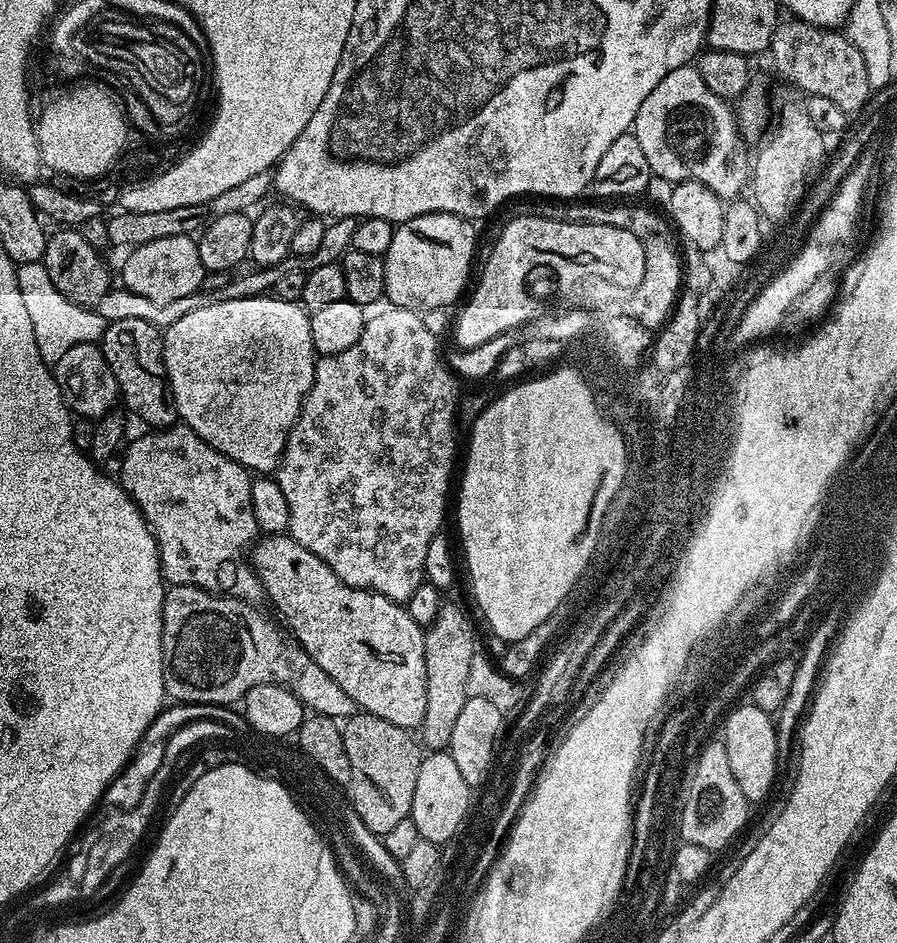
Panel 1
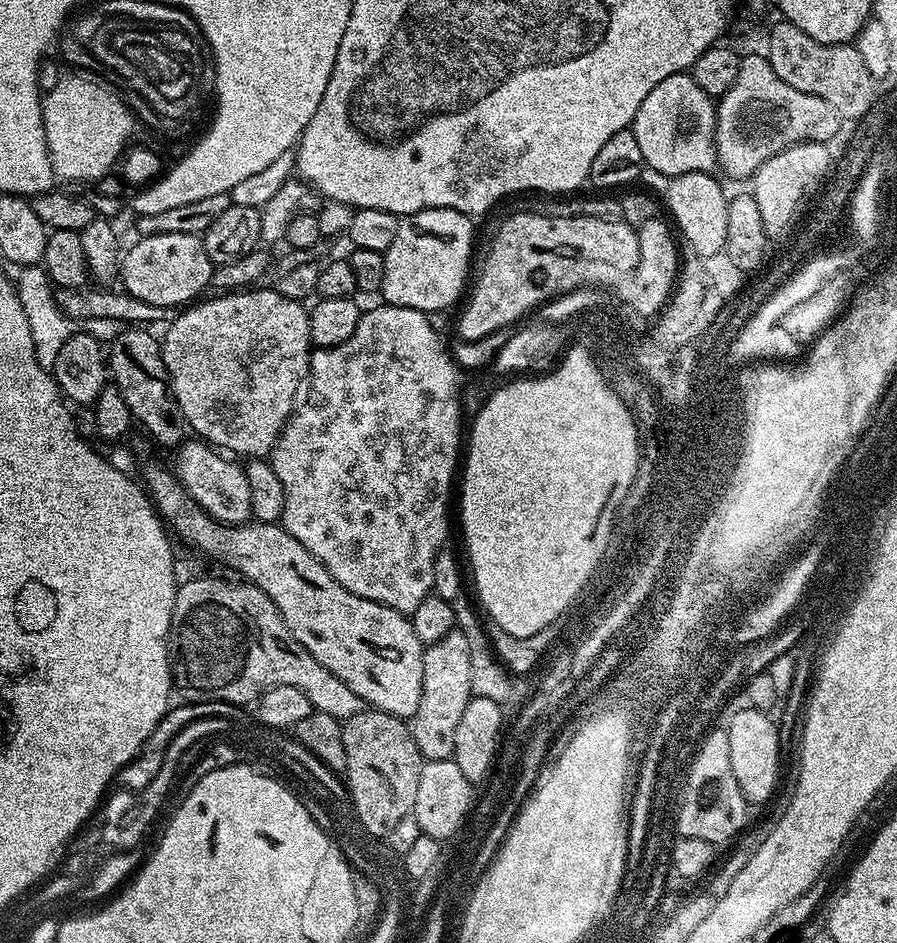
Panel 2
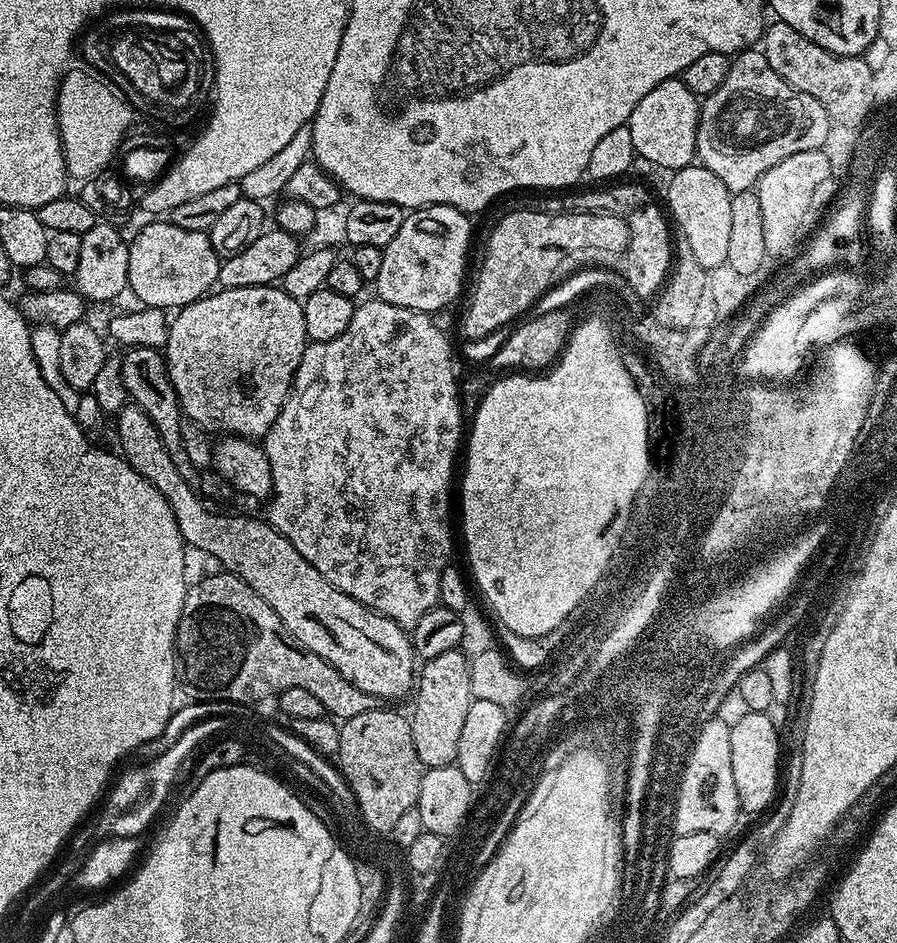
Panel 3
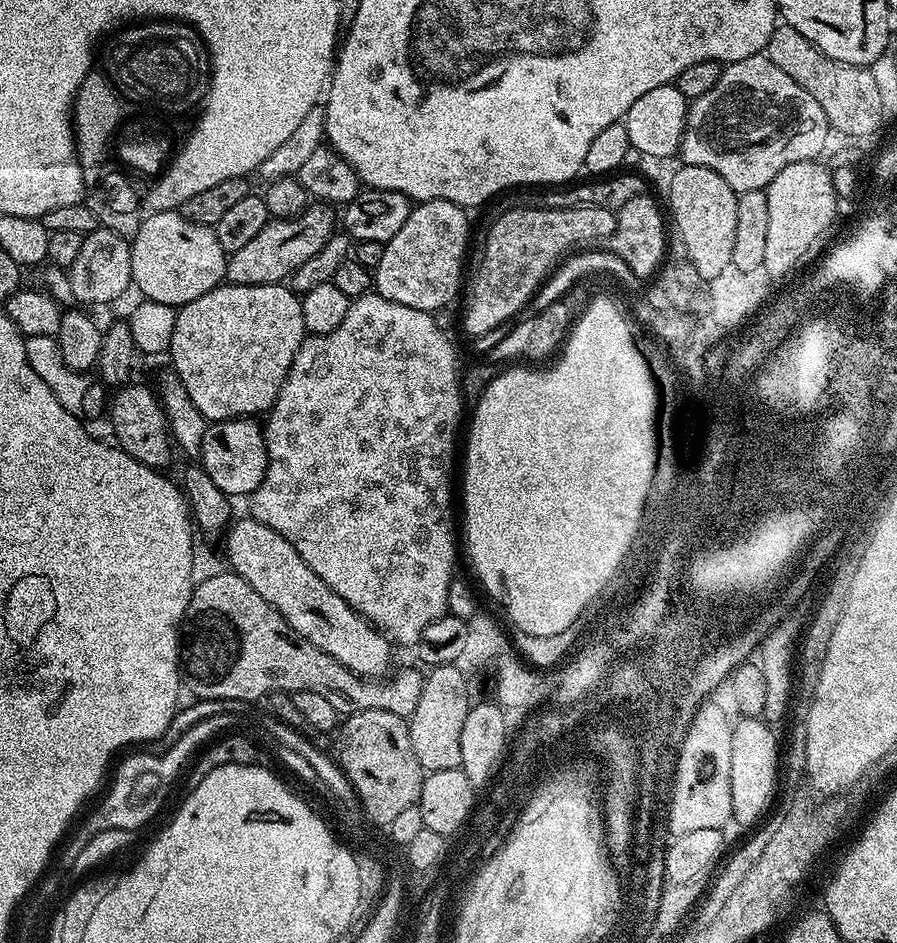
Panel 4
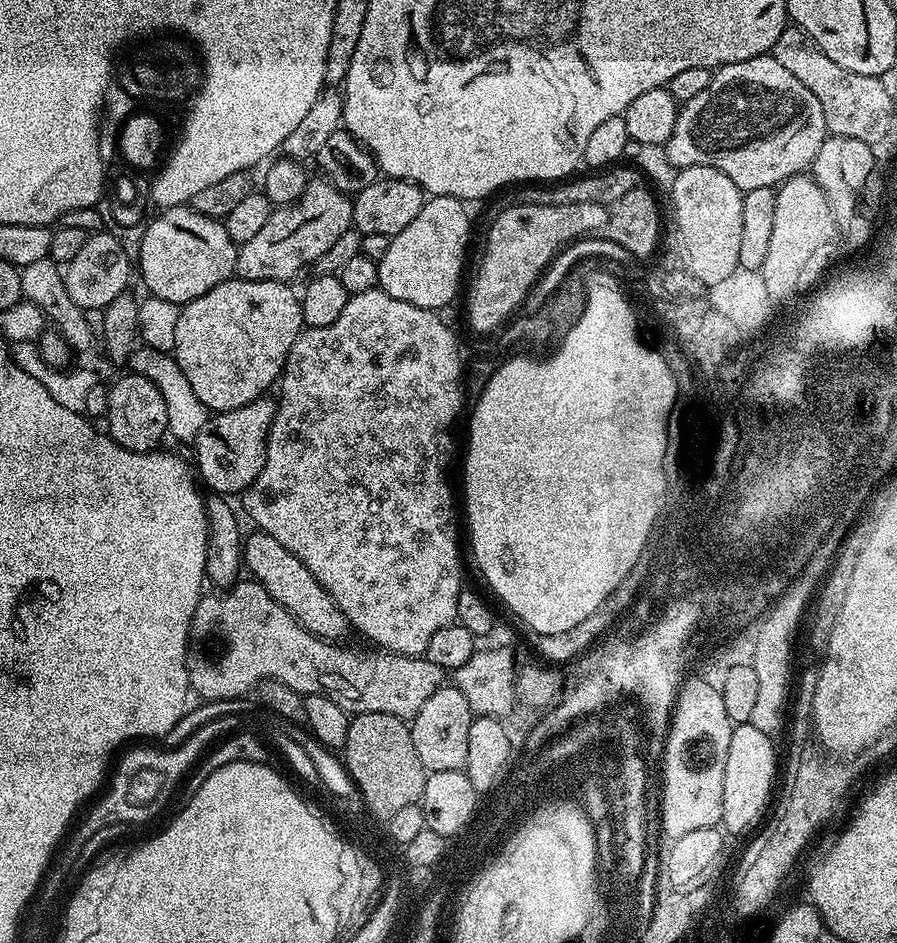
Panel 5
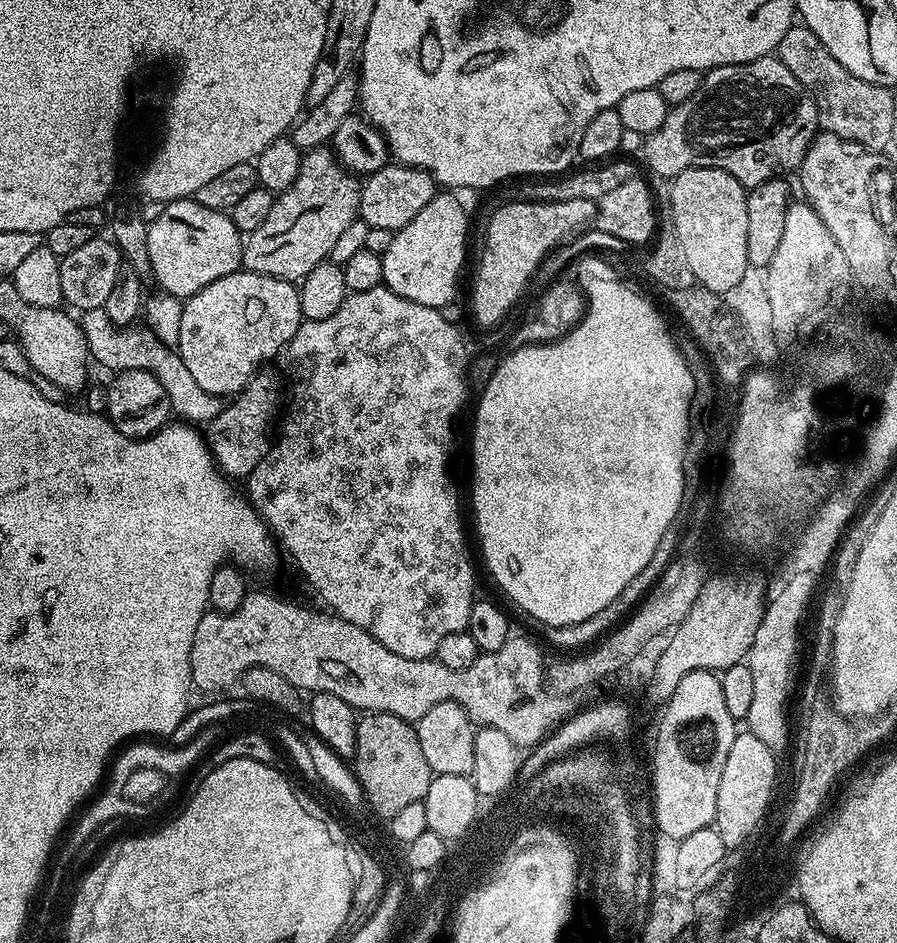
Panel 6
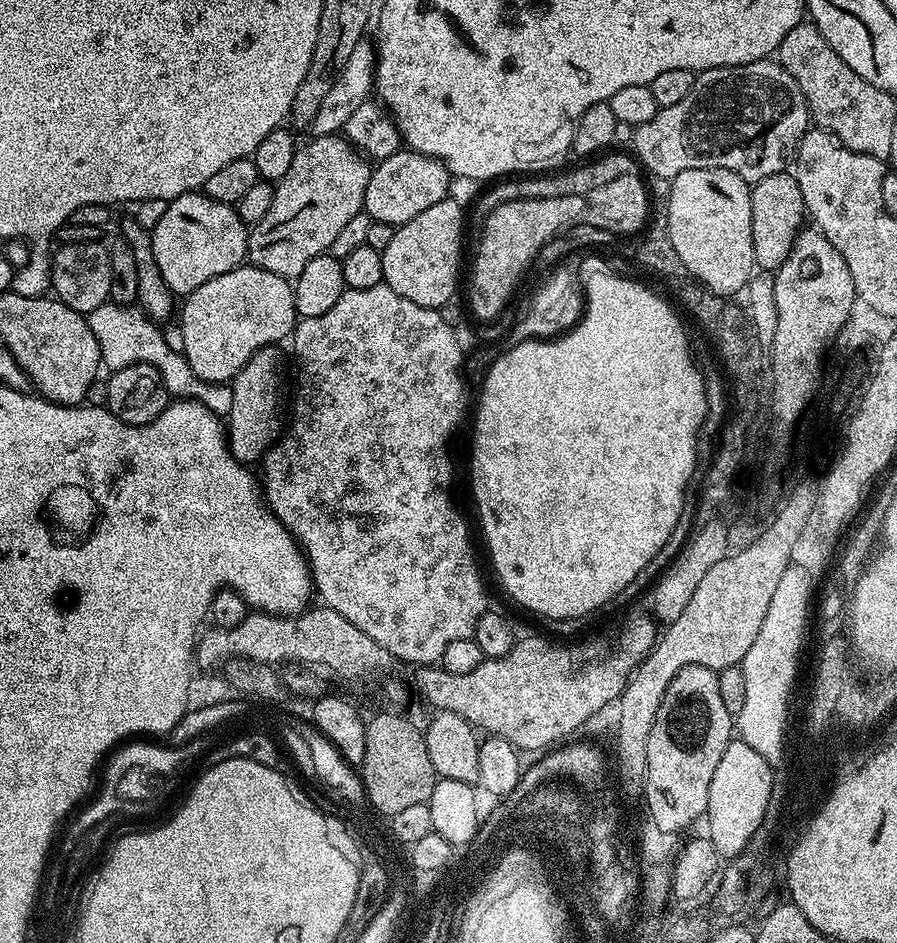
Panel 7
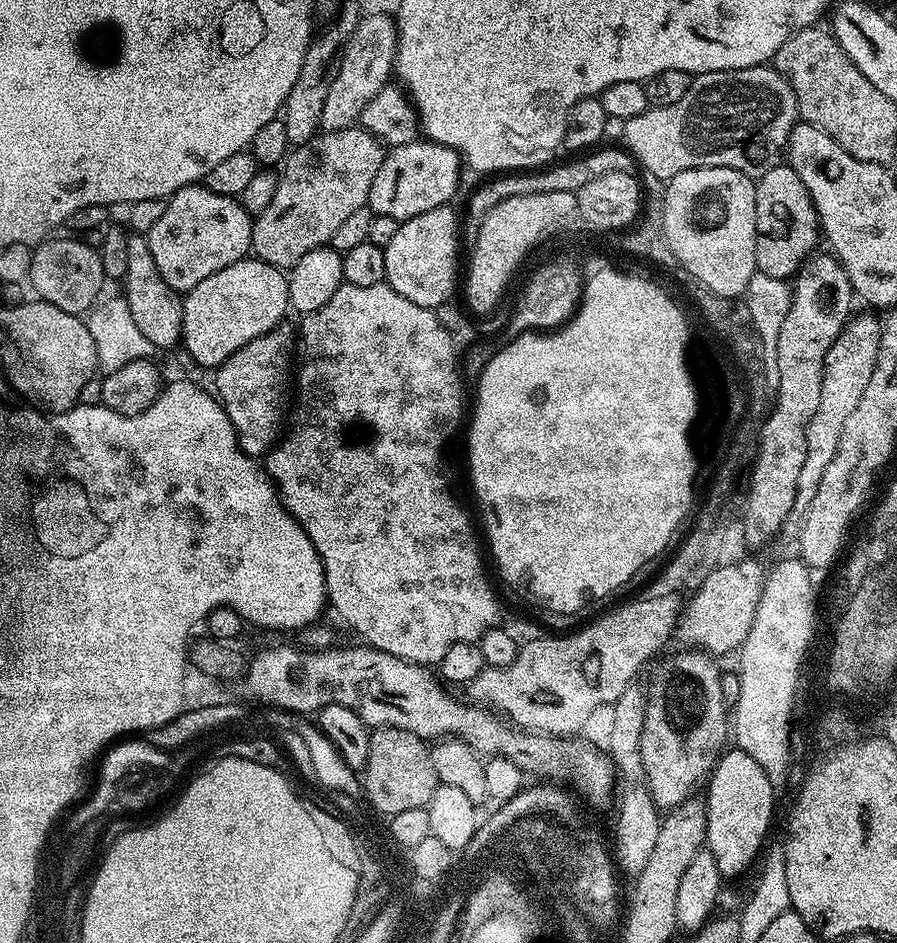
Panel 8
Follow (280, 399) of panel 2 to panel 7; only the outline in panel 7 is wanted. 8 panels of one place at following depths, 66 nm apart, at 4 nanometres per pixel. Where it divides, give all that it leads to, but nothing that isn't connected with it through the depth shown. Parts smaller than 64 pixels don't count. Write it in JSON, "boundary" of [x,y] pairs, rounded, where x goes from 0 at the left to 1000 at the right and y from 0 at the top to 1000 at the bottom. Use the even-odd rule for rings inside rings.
{"boundary":[[[269,282],[252,291],[243,291],[243,295],[234,295],[234,299],[225,299],[221,308],[208,311],[204,318],[205,328],[198,340],[203,352],[204,375],[212,392],[216,392],[220,401],[231,407],[254,407],[262,403],[270,388],[274,388],[274,384],[279,384],[288,371],[311,366],[311,361],[320,362],[332,338],[327,302],[315,293],[282,282]]]}

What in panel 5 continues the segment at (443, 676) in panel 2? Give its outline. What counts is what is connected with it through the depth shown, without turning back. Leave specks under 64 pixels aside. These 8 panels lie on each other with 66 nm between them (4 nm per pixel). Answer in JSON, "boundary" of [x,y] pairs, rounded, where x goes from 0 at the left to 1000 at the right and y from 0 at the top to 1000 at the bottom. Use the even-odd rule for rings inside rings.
{"boundary":[[[507,727],[484,732],[484,736],[475,740],[470,753],[466,753],[466,757],[457,764],[462,795],[474,819],[517,818],[521,785],[524,784],[524,770],[527,762],[528,756],[524,744],[520,744],[520,736],[515,736],[515,732],[511,732]]]}

